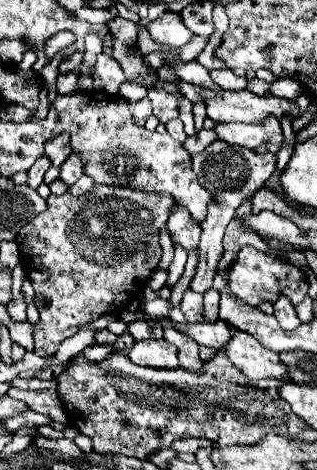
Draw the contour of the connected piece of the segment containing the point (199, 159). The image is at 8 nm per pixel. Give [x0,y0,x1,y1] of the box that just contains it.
[190,141,276,293]

